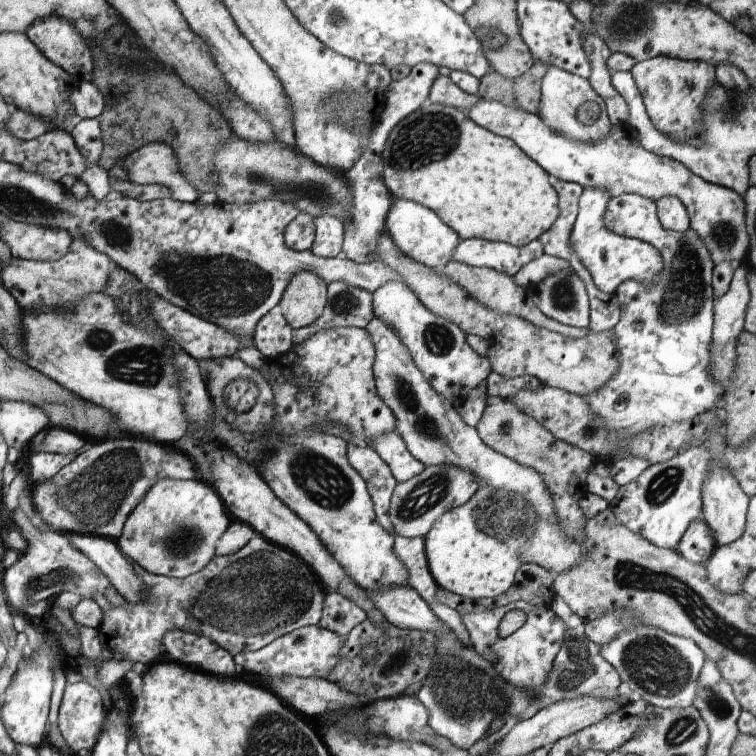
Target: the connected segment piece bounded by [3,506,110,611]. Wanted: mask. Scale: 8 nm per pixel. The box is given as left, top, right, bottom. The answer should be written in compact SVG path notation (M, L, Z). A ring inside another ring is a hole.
M18 506L12 509L12 520L21 530L28 542L28 550L20 553L18 562L3 570L3 585L6 598L10 606L23 611L28 604L45 600L51 603L56 596L64 591L78 593L83 599L94 600L94 594L103 594L110 584L107 576L87 557L78 550L66 534L56 531L40 532L37 526Z

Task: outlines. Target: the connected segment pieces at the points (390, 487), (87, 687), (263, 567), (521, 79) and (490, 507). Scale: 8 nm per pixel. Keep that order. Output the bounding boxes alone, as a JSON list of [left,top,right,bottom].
[[347,430,400,538],[57,681,107,752],[96,533,328,666],[478,61,552,114],[423,485,538,600]]

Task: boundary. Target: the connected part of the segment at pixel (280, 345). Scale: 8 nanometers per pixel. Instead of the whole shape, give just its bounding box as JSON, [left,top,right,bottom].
[254,305,294,360]

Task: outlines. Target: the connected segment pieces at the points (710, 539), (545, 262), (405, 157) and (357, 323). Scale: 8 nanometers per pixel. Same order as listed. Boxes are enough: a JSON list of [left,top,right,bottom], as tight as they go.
[[676,516,716,565],[513,251,574,289],[384,102,560,247],[316,281,374,329]]

